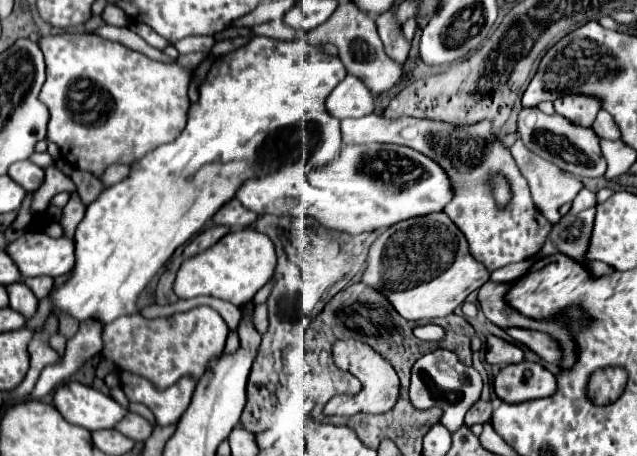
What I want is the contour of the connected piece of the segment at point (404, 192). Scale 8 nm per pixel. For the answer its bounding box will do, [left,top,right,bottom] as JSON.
[237,145,455,235]

